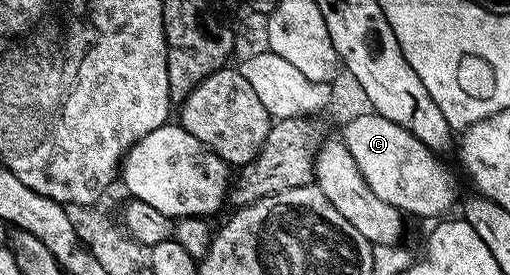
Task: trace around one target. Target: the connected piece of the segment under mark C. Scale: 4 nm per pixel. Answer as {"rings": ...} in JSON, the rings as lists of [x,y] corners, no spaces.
{"rings":[[[376,112],[343,124],[340,131],[340,140],[356,161],[360,175],[364,175],[364,183],[368,183],[384,203],[392,203],[392,207],[409,216],[411,213],[414,217],[433,219],[441,218],[445,209],[453,207],[453,175],[442,166],[443,158],[424,147],[412,131],[404,131],[400,123],[392,123],[392,119],[384,119]]]}

